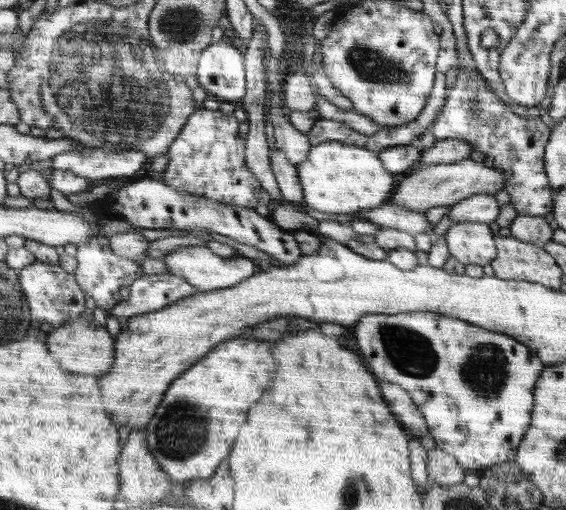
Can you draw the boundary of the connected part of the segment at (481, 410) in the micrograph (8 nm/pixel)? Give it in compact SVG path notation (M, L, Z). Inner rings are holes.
M428 311L370 314L354 327L356 343L370 369L374 369L380 379L396 383L408 392L414 408L422 412L436 447L454 457L468 472L515 459L519 443L530 427L533 391L544 369L544 362L529 346L504 333Z

